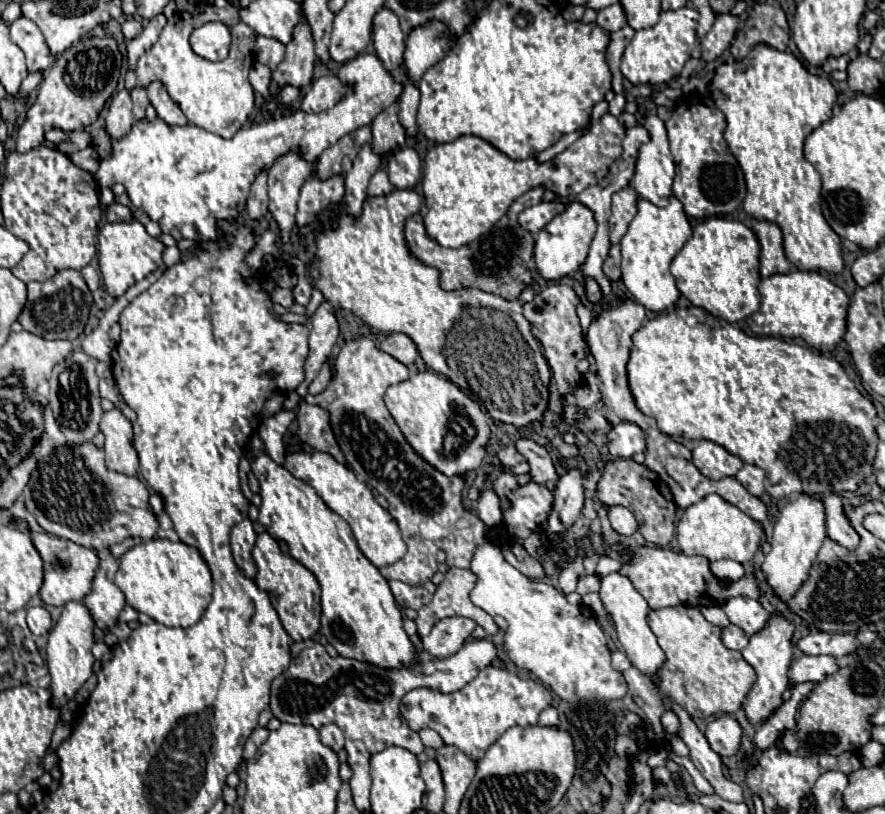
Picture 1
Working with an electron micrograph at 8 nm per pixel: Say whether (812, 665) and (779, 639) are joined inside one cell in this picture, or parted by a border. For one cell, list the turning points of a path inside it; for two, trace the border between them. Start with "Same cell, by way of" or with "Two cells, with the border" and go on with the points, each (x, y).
Two cells, with the border (790, 669), (791, 663), (797, 655)

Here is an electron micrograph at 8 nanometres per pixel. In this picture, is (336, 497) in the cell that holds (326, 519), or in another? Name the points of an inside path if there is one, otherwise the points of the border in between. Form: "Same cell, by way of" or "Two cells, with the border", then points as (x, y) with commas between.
Two cells, with the border (301, 480), (314, 488), (316, 494), (322, 498), (324, 504), (332, 512), (336, 512), (336, 514), (339, 514), (346, 520), (358, 544)

